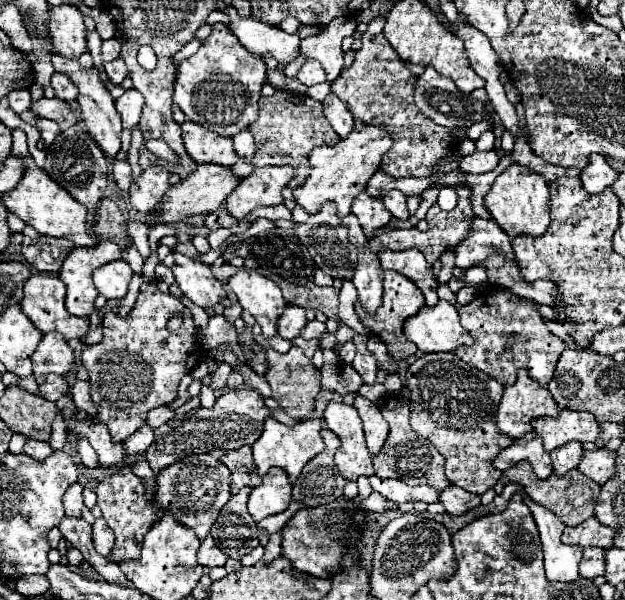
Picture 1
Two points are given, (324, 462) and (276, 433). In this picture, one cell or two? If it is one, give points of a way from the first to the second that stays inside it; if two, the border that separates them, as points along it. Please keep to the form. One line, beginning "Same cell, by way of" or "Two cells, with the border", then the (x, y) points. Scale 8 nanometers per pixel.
Two cells, with the border (293, 485), (300, 477), (304, 466), (325, 448), (321, 437), (322, 422)

